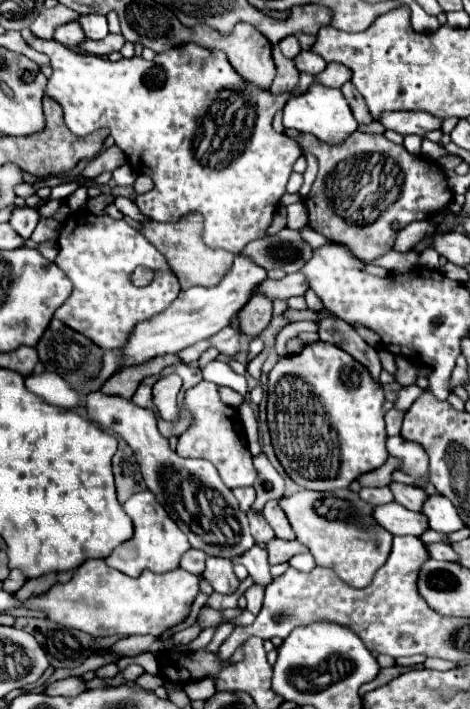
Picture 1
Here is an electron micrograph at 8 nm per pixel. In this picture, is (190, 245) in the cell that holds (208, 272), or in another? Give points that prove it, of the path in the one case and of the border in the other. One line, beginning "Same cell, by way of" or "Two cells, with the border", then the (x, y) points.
Same cell, by way of (201, 258)

